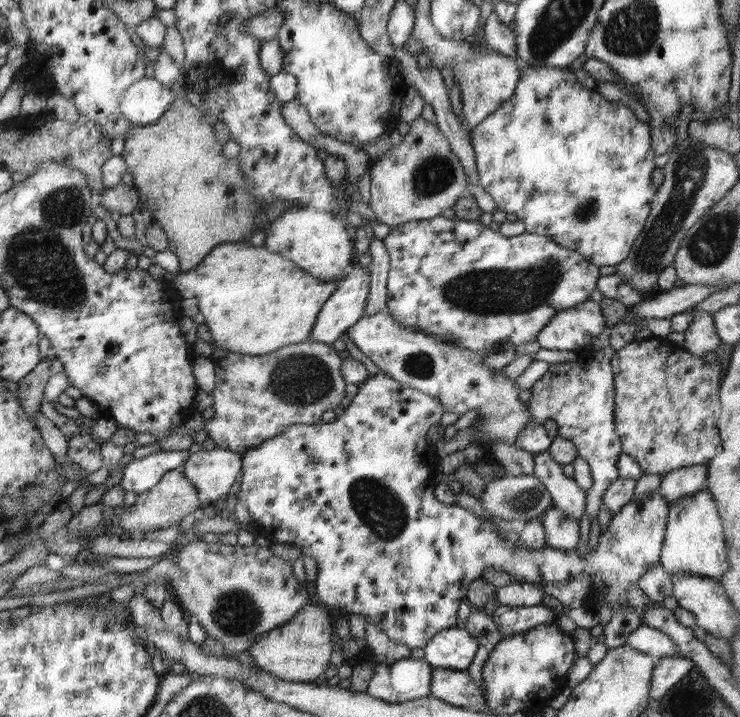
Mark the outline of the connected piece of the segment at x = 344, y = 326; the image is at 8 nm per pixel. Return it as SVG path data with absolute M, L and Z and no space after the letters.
M357 266L350 270L348 276L339 282L334 294L323 304L322 310L316 319L312 339L326 344L332 344L334 340L342 337L342 334L355 326L358 320L363 318L362 311L367 306L367 299L371 292L371 270L366 267Z

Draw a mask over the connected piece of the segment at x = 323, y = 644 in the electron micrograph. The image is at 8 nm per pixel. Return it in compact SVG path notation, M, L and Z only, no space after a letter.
M308 605L284 627L258 636L248 652L262 670L280 680L312 683L328 668L332 654L332 620L324 608Z

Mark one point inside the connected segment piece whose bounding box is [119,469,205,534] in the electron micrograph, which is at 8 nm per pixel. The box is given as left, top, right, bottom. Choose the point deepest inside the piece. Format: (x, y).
(174, 497)

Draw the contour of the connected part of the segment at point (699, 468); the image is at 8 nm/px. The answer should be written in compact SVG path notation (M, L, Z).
M696 465L663 475L658 491L666 501L674 503L683 496L694 495L707 488L707 465Z

